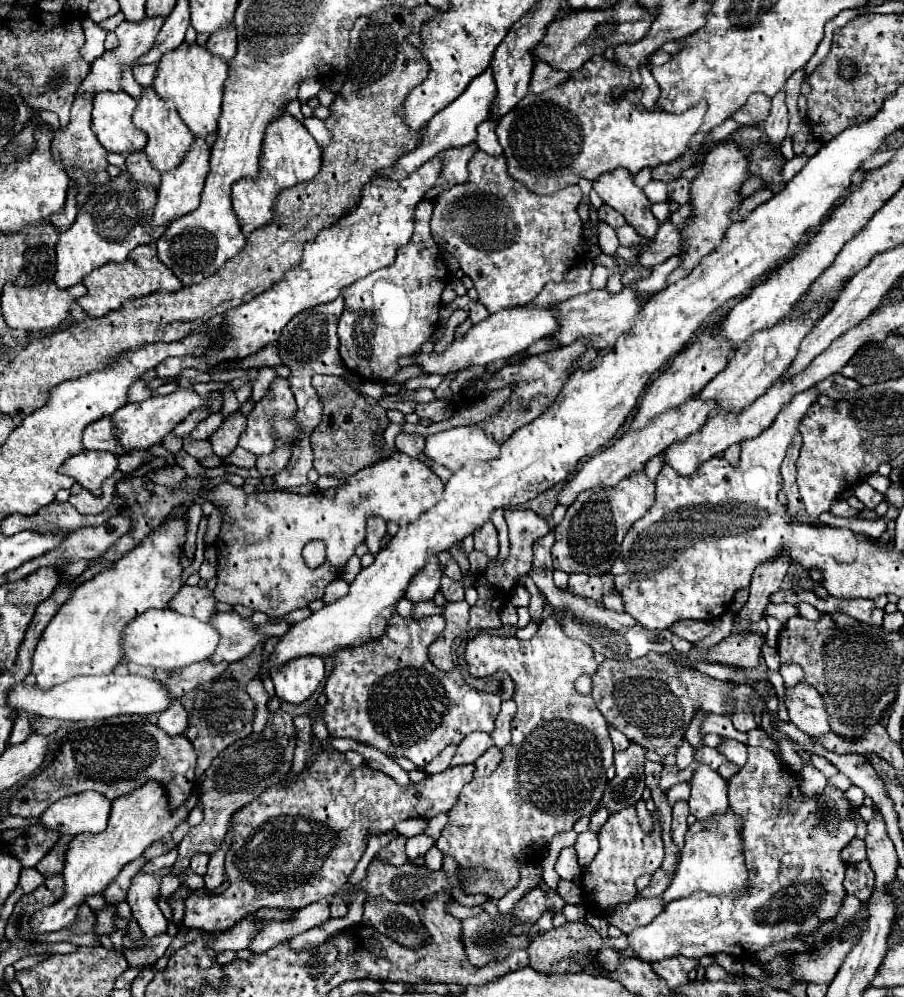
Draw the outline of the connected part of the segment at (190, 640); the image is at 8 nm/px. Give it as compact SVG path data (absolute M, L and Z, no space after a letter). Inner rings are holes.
M162 608L162 610L148 610L140 614L124 634L124 660L122 662L136 662L144 666L154 666L154 668L184 668L194 662L208 660L218 642L220 642L220 632L210 624L202 622L194 616L184 616L176 610Z

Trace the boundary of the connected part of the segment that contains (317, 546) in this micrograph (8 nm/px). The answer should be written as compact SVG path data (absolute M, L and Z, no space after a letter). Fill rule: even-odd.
M321 540L309 542L302 551L302 556L310 568L316 568L325 561L326 547Z

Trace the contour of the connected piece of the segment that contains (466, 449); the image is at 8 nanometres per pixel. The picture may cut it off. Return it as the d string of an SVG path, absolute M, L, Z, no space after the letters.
M460 426L426 438L426 456L456 472L472 460L492 460L500 456L502 444L480 426Z

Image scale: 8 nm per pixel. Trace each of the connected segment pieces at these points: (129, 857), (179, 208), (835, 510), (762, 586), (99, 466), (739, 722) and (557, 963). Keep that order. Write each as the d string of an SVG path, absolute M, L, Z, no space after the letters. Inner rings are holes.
M146 784L140 788L140 792L132 792L132 796L124 796L124 800L116 800L110 810L108 828L102 834L88 836L80 834L74 836L68 844L66 852L66 864L64 864L64 896L56 900L50 906L44 906L42 910L34 912L30 918L30 928L34 934L42 932L56 932L66 928L76 920L78 908L86 902L86 896L104 894L104 890L110 886L110 882L120 874L120 870L142 856L146 848L150 848L156 840L168 836L174 832L178 824L182 824L188 816L188 812L198 802L196 796L192 796L188 802L184 802L182 808L176 812L168 812L168 804L164 804L164 792L156 788L156 784Z
M194 140L188 156L184 158L184 164L180 164L180 168L176 168L176 172L166 172L162 176L162 184L158 188L158 202L156 208L152 212L150 218L150 226L158 228L158 226L168 226L170 222L174 222L176 218L182 218L190 212L194 212L198 208L200 202L200 192L208 174L208 158L210 158L210 150L206 146L204 140Z
M844 499L834 500L830 507L830 512L838 517L854 517L858 516L861 511L851 508L845 504Z
M778 554L776 558L772 560L766 560L762 562L754 574L752 574L752 582L750 582L750 596L748 596L748 602L742 606L742 610L738 612L740 618L744 620L760 620L764 616L764 608L766 604L770 602L768 596L774 594L776 590L780 590L782 586L782 580L790 568L792 560L790 556L782 556Z
M84 450L82 454L76 454L68 458L60 472L72 476L84 490L94 492L100 490L104 480L108 480L118 468L118 456L110 452L92 452Z
M742 712L732 716L732 722L734 722L734 728L740 730L740 732L748 732L748 730L756 728L754 716L748 716L748 714L742 714Z
M566 922L560 928L552 928L544 934L532 936L528 946L530 968L538 970L540 974L578 974L586 972L586 964L592 962L592 956L602 948L602 938L598 932L588 926L586 922Z

